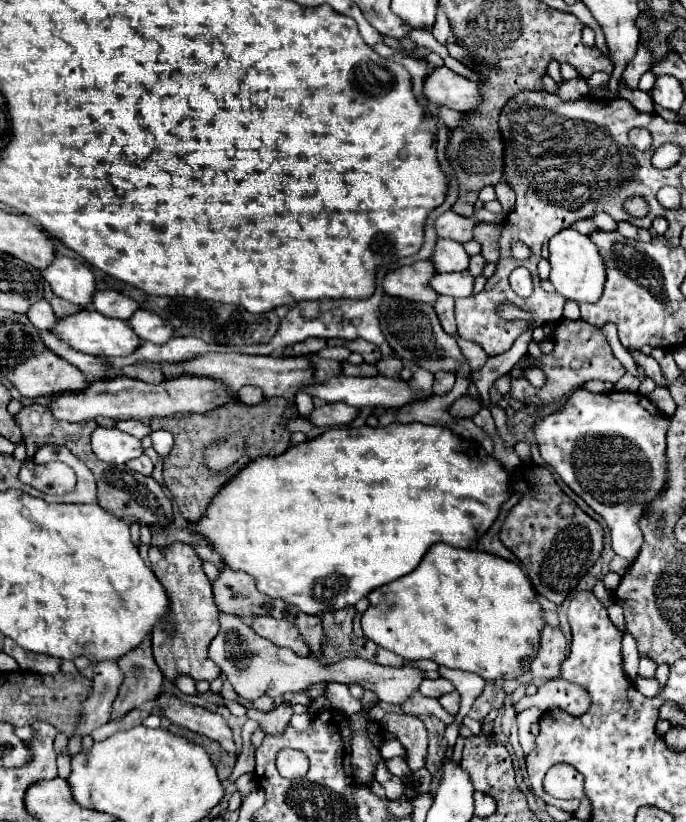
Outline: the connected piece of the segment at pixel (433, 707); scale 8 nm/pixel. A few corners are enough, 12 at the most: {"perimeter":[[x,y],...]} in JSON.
{"perimeter":[[414,692],[402,704],[414,716],[432,714],[446,725],[454,716],[436,698]]}

